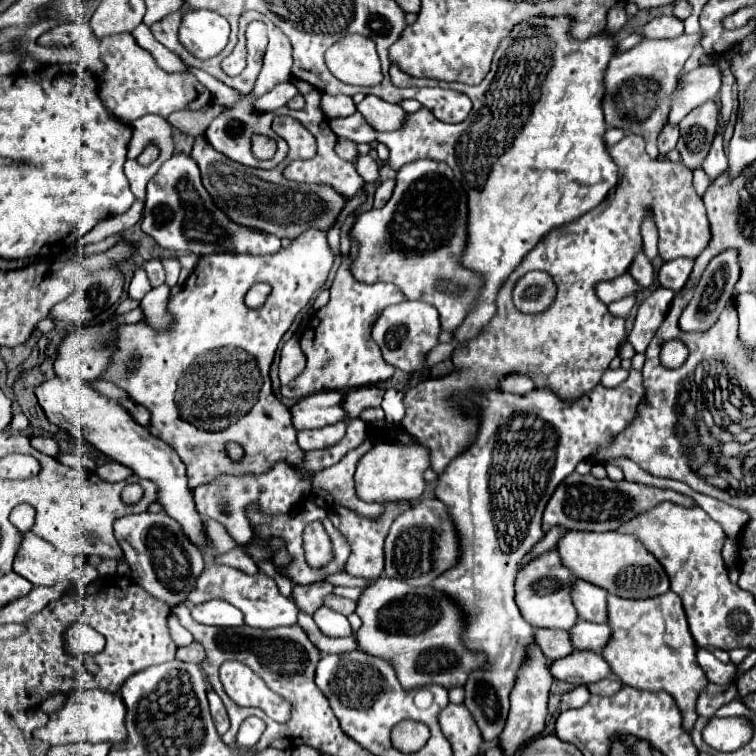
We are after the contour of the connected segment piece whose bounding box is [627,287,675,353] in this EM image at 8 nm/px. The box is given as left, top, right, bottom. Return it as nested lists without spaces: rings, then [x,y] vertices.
[[[657,287],[647,299],[643,299],[643,303],[639,305],[633,329],[627,337],[627,341],[633,345],[633,349],[637,353],[645,353],[647,345],[651,343],[655,331],[659,329],[659,325],[663,323],[669,303],[673,299],[673,291],[665,289],[665,287]]]

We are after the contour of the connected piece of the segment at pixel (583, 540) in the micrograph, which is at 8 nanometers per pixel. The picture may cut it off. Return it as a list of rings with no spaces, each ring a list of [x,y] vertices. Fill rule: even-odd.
[[[569,531],[559,541],[557,551],[577,579],[603,587],[613,595],[627,599],[647,599],[663,595],[669,589],[669,577],[663,565],[643,547],[643,543],[635,535],[623,535],[617,531]]]

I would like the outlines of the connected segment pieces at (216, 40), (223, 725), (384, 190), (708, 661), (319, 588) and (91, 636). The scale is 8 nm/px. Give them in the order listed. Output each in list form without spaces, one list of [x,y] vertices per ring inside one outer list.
[[[199,9],[183,15],[179,41],[199,59],[215,57],[229,39],[229,23],[217,11]]]
[[[209,689],[209,691],[207,691],[207,697],[209,697],[209,707],[211,707],[211,715],[213,715],[215,727],[217,727],[219,735],[223,735],[223,733],[229,729],[229,717],[227,717],[225,705],[223,705],[221,697],[219,697],[213,689]]]
[[[385,179],[375,191],[375,207],[383,207],[395,189],[395,179]]]
[[[699,649],[697,651],[697,659],[699,659],[699,665],[701,669],[705,671],[705,677],[711,681],[711,683],[719,683],[719,685],[725,685],[727,681],[731,681],[735,677],[735,671],[737,671],[737,665],[733,663],[721,663],[715,659],[713,653],[709,653],[707,649]]]
[[[311,583],[311,585],[293,585],[291,599],[299,605],[305,615],[315,615],[319,607],[323,607],[323,599],[333,591],[331,583]]]
[[[73,623],[65,633],[65,647],[71,655],[99,653],[105,647],[105,639],[95,629],[83,623]]]

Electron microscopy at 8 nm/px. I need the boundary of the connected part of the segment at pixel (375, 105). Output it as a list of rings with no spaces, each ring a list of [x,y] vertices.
[[[367,95],[359,105],[357,111],[365,117],[365,121],[375,131],[397,131],[403,127],[407,113],[399,105],[391,105],[375,95]]]

